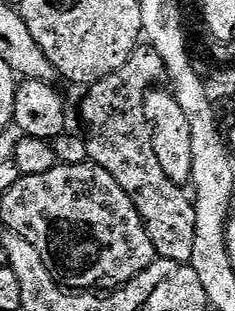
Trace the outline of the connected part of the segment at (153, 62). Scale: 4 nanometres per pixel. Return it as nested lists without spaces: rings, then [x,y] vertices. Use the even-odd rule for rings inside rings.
[[[151,48],[137,49],[121,70],[87,87],[85,94],[88,95],[80,106],[80,118],[84,121],[84,139],[89,161],[106,168],[122,190],[127,192],[144,221],[148,235],[195,234],[194,203],[162,171],[144,115],[144,98],[149,90],[159,87],[165,78],[163,61],[155,51]]]

